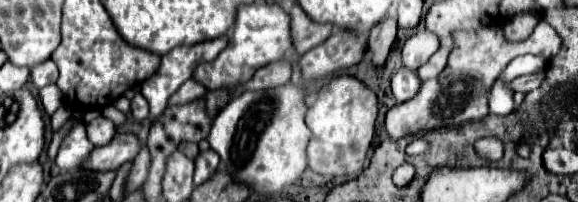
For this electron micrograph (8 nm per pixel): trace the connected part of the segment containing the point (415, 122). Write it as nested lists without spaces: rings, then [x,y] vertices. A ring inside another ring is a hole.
[[[544,19],[534,27],[532,35],[520,43],[506,43],[500,27],[484,27],[478,31],[456,31],[454,35],[456,47],[448,59],[448,67],[440,77],[428,79],[422,83],[418,95],[406,103],[394,105],[386,113],[384,127],[390,139],[402,139],[406,135],[416,135],[430,129],[442,127],[458,127],[464,121],[480,121],[488,115],[488,93],[498,79],[498,75],[506,69],[506,65],[524,53],[536,53],[546,59],[552,59],[560,49],[562,41],[552,25]]]

